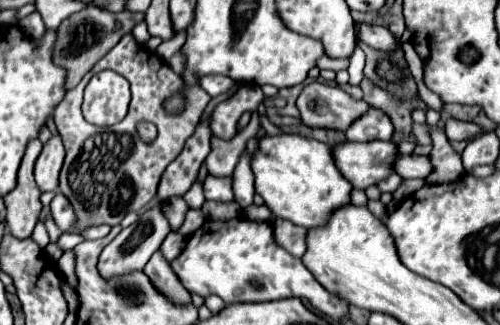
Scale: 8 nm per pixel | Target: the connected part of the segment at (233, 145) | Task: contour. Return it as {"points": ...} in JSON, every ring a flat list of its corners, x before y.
{"points":[[257,111,252,114,250,121,233,141,223,141,223,139,213,135,211,153,205,159,205,167,207,167,209,175,213,175,213,177,229,177,233,173,245,143,255,137,258,132,260,115]]}

